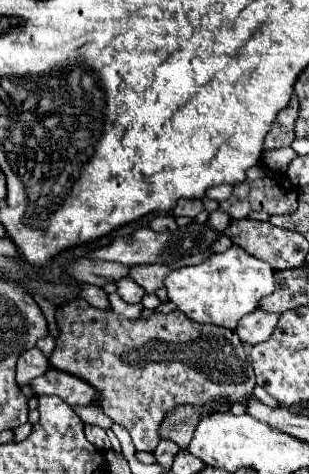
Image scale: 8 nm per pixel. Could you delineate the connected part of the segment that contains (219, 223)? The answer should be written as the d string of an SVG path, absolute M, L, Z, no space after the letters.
M216 209L216 211L212 211L212 215L210 215L210 219L208 219L208 225L212 225L212 229L216 229L218 233L222 233L222 231L228 227L228 221L230 221L228 213Z

